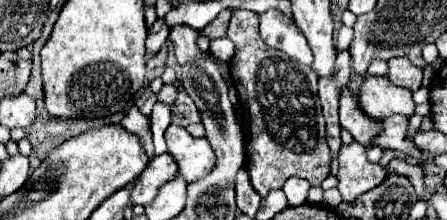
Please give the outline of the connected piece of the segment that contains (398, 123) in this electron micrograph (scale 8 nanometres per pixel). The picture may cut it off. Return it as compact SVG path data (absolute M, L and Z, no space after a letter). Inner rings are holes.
M391 115L391 117L383 119L381 123L383 123L383 129L373 139L373 145L381 147L381 149L399 149L399 151L403 151L405 155L411 155L411 157L421 155L421 151L415 147L415 143L409 141L409 137L407 137L407 125L409 125L407 117Z

